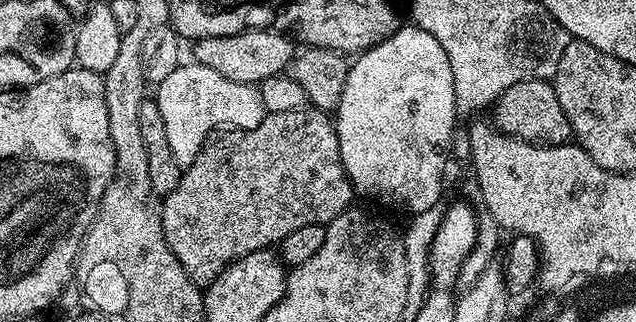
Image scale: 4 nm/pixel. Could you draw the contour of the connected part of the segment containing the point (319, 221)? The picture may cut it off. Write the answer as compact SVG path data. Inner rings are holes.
M306 107L295 111L266 113L263 123L259 123L259 127L254 129L229 129L210 136L209 140L202 145L201 150L195 155L192 163L184 166L179 179L179 187L175 187L175 191L171 191L163 198L159 208L165 238L175 255L175 259L179 259L183 271L187 271L187 275L198 287L208 287L230 263L243 259L243 255L251 255L251 251L280 246L282 239L291 235L291 231L296 231L298 227L328 225L341 212L354 204L353 197L355 198L355 190L349 181L349 176L345 173L343 159L339 155L339 139L337 138L337 126L334 118L326 110Z

